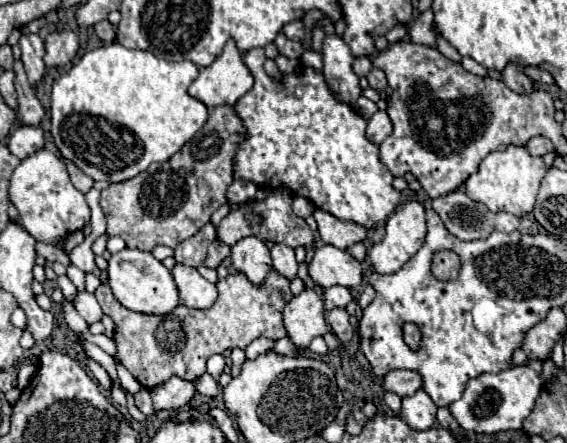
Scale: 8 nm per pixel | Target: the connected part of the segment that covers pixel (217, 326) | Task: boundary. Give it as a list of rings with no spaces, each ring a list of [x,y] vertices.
[[[276,269],[266,275],[262,285],[250,283],[244,273],[232,273],[218,281],[218,291],[218,301],[208,309],[186,311],[184,305],[178,305],[166,315],[144,315],[120,305],[120,301],[112,295],[110,285],[104,283],[98,287],[96,297],[102,311],[108,313],[116,323],[114,339],[118,343],[118,361],[124,363],[124,367],[138,379],[142,387],[152,389],[172,375],[194,381],[206,373],[206,361],[214,353],[224,353],[234,347],[246,349],[258,337],[286,337],[282,309],[294,295],[290,293],[290,281]]]

